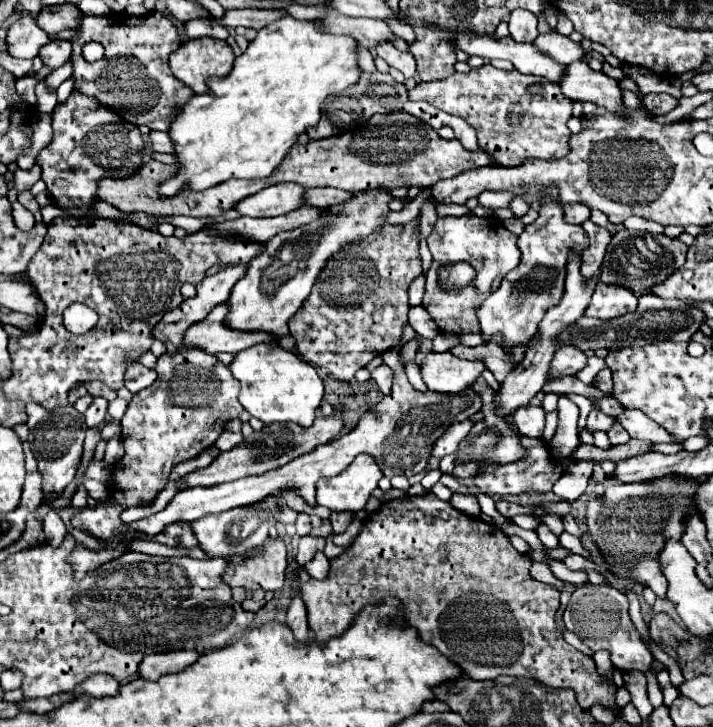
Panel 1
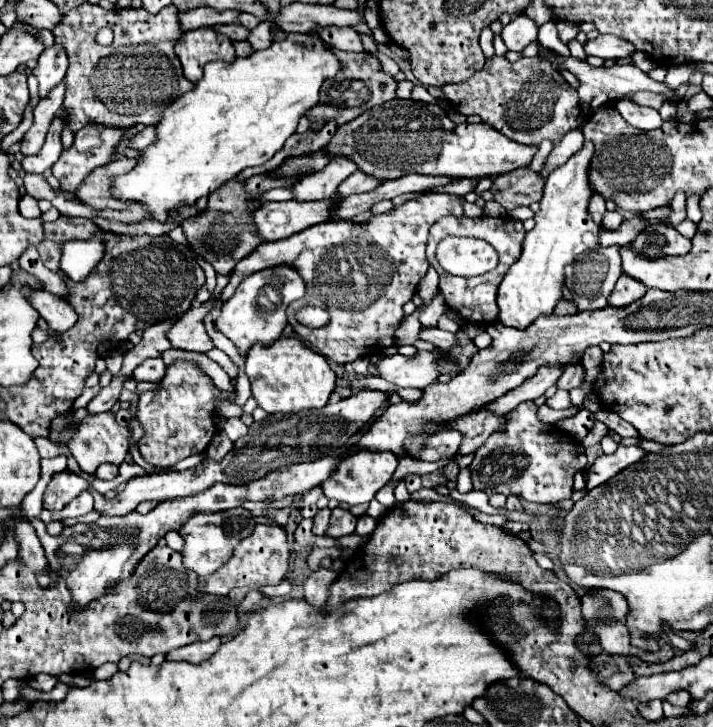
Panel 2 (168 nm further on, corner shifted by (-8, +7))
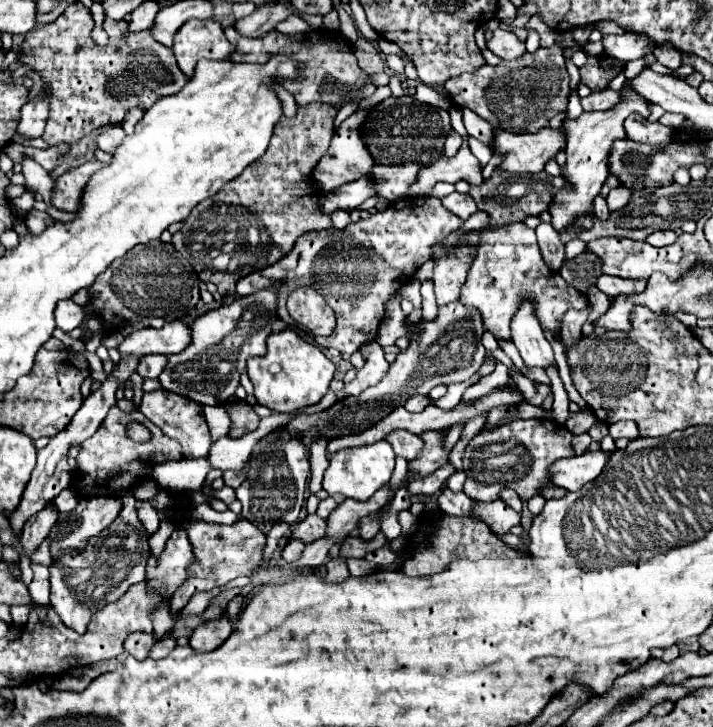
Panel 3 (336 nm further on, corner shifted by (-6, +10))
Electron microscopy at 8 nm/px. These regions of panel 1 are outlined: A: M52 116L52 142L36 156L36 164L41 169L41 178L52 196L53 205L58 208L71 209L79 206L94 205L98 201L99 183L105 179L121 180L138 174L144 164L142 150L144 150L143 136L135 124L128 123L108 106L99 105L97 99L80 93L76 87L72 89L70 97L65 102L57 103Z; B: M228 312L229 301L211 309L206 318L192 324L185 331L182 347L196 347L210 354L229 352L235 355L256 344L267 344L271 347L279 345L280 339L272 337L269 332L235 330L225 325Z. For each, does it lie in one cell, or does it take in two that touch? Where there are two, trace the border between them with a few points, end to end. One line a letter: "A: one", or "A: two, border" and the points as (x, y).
A: one
B: one

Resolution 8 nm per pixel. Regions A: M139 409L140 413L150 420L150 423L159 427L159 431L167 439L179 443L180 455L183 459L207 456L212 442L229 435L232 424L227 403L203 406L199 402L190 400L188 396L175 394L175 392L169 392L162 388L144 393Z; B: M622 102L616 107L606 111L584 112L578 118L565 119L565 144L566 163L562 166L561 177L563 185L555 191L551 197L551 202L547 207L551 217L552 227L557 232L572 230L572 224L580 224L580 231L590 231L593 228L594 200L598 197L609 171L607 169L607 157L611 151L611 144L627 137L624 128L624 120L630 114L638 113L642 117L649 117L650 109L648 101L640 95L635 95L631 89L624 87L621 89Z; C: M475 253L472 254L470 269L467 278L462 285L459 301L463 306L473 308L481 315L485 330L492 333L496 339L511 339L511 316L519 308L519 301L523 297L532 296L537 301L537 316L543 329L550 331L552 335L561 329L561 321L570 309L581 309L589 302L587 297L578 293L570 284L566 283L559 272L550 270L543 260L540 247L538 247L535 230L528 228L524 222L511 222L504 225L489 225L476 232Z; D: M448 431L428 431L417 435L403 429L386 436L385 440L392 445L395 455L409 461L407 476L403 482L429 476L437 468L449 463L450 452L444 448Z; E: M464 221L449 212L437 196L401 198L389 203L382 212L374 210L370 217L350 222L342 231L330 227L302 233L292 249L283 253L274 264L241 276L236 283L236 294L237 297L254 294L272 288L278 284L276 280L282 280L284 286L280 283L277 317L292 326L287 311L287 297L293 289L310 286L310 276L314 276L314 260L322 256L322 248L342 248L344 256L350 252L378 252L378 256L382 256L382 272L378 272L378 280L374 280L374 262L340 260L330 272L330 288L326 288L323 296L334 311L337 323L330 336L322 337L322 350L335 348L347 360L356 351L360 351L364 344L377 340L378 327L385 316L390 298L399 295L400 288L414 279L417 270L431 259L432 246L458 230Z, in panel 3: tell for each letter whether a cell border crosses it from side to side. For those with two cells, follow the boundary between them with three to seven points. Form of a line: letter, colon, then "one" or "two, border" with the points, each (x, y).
A: two, border (204, 406), (202, 410), (203, 417), (212, 441)
B: one
C: one
D: two, border (421, 435), (424, 446), (421, 452), (409, 461)
E: one

